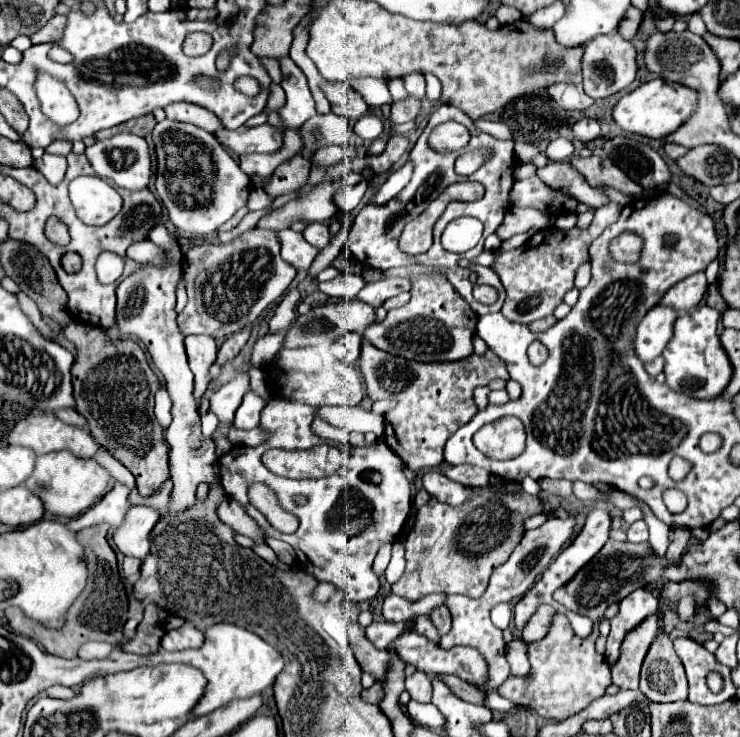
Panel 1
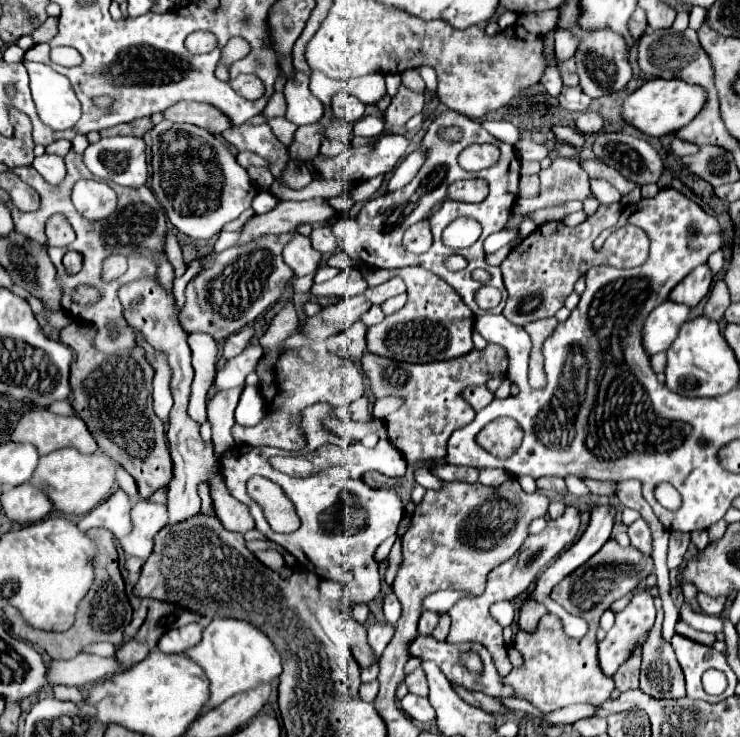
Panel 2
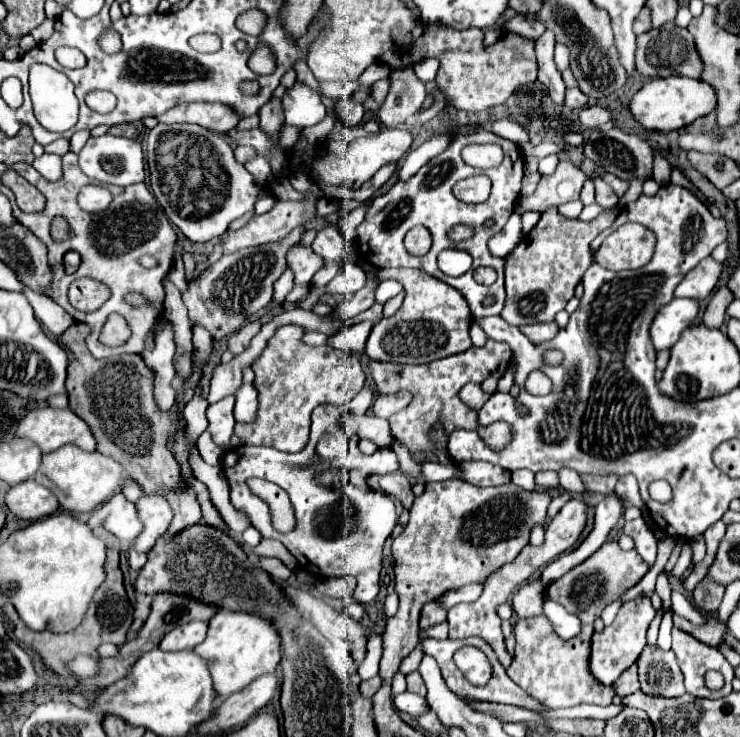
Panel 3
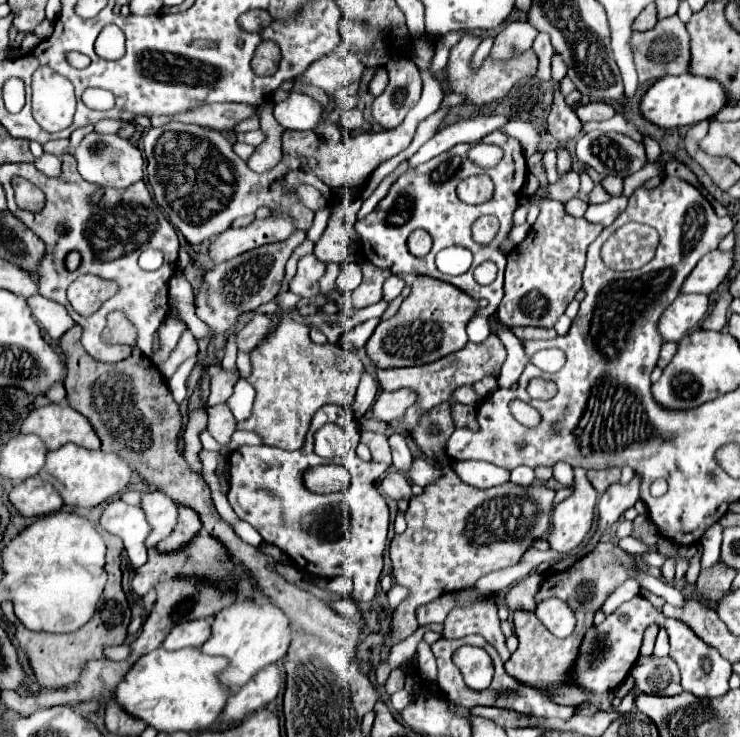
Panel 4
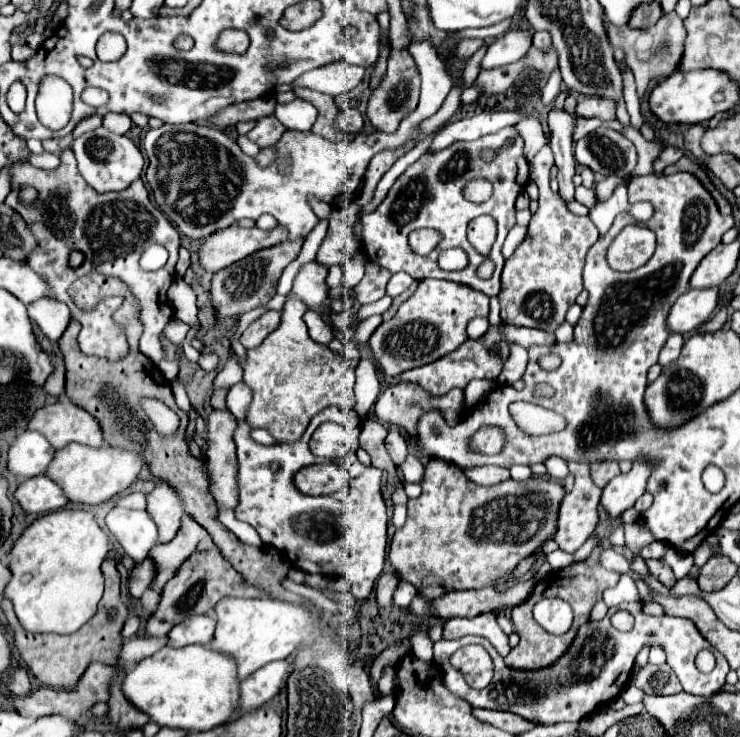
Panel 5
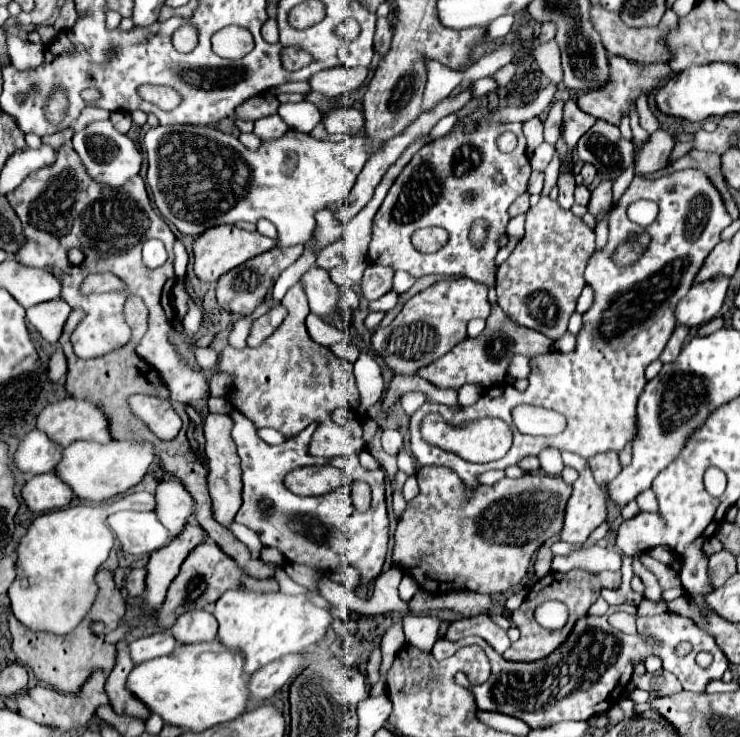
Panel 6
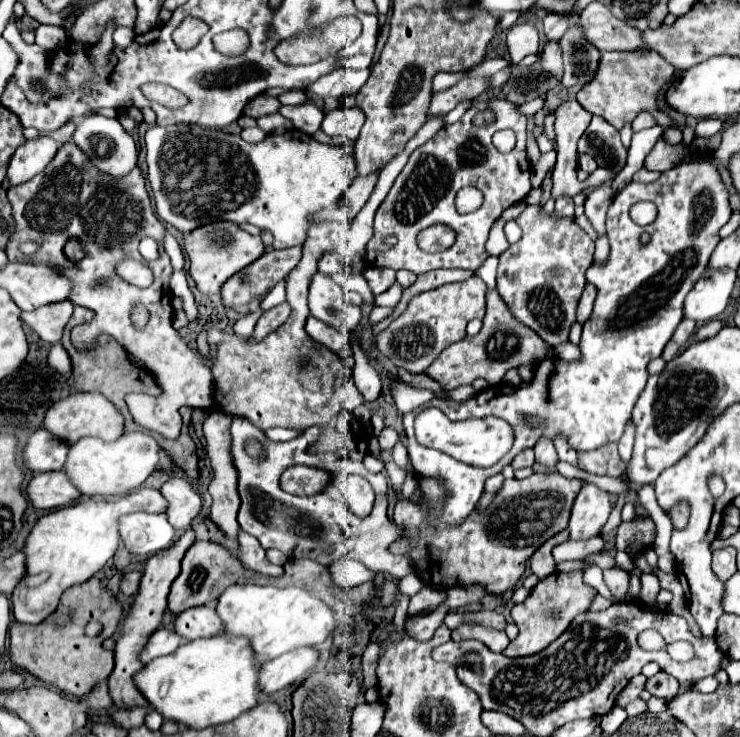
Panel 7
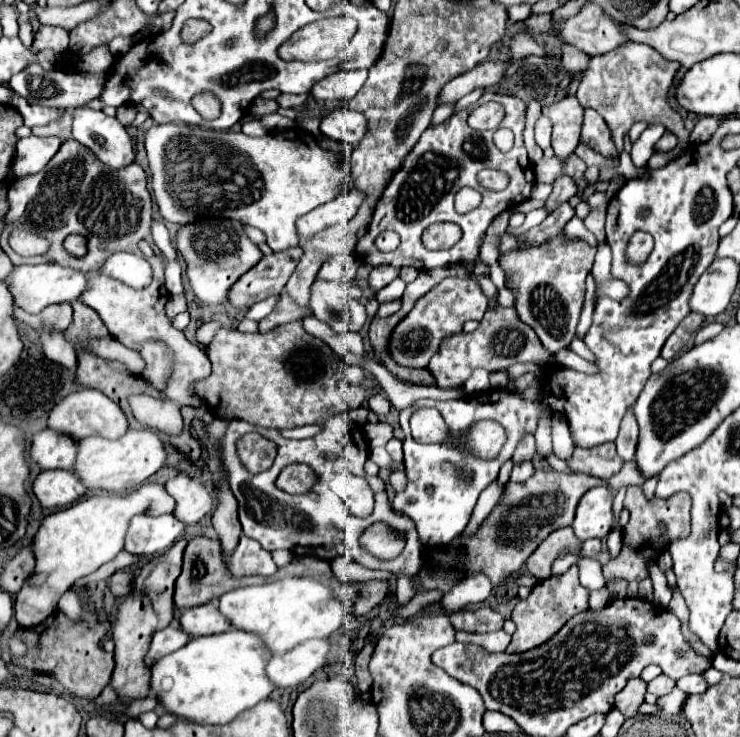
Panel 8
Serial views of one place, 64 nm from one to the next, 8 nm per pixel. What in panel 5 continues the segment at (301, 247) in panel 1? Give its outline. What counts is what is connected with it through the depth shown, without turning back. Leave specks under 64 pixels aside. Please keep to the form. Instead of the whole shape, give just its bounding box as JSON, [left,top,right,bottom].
[292,262,330,312]

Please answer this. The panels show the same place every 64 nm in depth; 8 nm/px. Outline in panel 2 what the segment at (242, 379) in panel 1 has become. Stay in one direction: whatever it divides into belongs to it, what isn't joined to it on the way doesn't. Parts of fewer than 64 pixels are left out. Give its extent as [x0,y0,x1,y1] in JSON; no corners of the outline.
[208,386,242,446]

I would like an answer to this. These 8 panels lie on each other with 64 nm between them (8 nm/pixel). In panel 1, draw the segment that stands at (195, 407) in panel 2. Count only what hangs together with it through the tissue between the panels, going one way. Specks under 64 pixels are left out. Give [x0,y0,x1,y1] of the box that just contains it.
[184,336,218,408]

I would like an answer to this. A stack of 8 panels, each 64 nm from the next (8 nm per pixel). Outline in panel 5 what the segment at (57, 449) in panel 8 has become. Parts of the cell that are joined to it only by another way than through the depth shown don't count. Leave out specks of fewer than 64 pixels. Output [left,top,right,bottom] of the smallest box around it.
[8,432,56,478]

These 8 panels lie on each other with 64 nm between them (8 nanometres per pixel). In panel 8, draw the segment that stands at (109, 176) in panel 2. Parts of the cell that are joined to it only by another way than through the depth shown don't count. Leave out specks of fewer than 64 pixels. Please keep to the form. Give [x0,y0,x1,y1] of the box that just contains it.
[72,108,134,168]

